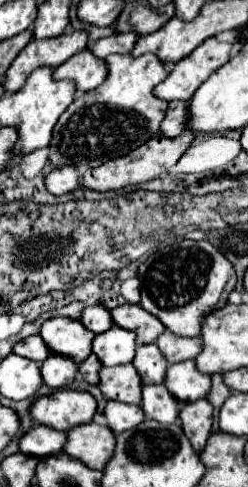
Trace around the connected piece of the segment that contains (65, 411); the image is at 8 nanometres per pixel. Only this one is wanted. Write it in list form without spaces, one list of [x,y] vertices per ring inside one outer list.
[[[59,389],[51,395],[37,397],[29,409],[35,423],[67,431],[75,425],[89,423],[97,409],[95,399],[85,391]]]

